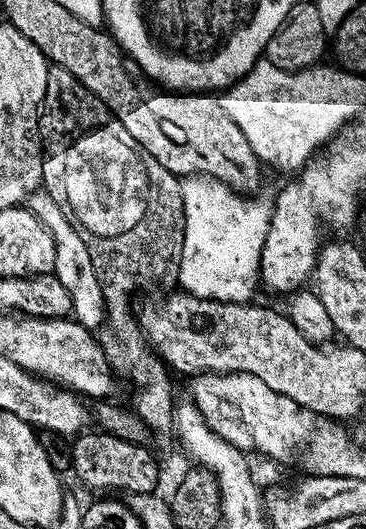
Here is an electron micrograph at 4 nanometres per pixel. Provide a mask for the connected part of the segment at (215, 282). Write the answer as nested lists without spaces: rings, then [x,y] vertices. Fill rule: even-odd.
[[[185,176],[181,180],[181,198],[183,199],[183,249],[181,250],[181,266],[179,267],[178,287],[191,292],[197,298],[220,300],[230,304],[245,304],[261,284],[259,267],[261,254],[265,246],[265,238],[269,234],[272,201],[263,194],[252,198],[240,194],[220,180],[211,176]]]

